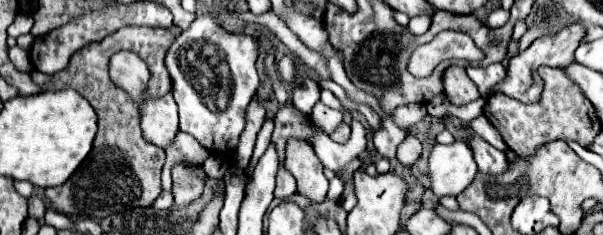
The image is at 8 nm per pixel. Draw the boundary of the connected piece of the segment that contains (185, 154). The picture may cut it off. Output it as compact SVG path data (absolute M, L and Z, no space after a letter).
M178 133L172 147L166 151L166 165L162 169L162 189L164 191L172 191L172 179L170 179L170 171L172 165L176 161L186 161L192 165L200 165L206 161L206 157L210 155L210 151L206 147L200 147L200 143L188 135L188 133Z

